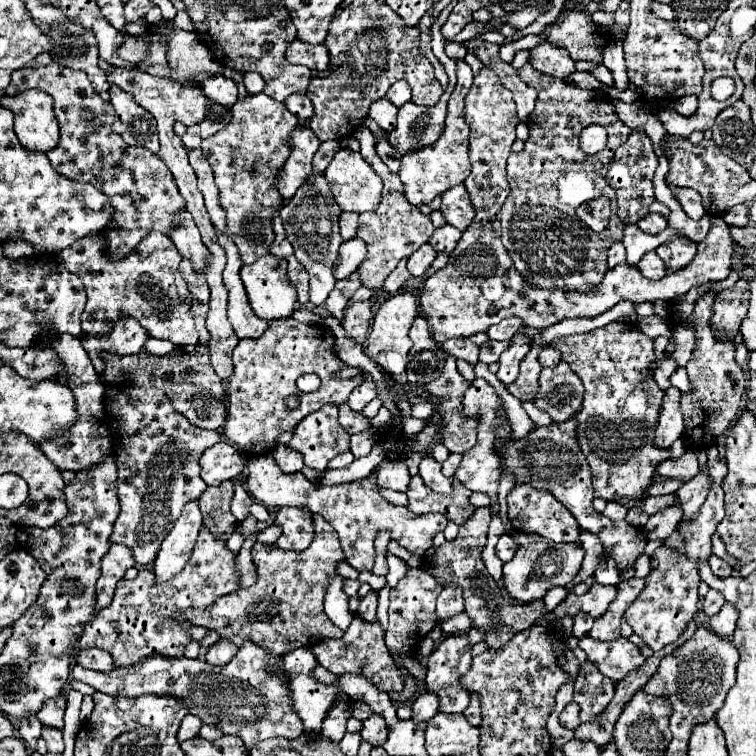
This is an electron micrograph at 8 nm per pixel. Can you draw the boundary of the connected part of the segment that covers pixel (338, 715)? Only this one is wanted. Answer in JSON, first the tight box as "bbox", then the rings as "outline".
{"bbox":[322,704,350,742],"outline":[[[338,704],[334,706],[328,716],[324,718],[324,726],[322,726],[322,734],[326,734],[326,738],[332,738],[334,742],[340,742],[342,736],[346,734],[346,720],[350,718],[350,706],[348,704]]]}

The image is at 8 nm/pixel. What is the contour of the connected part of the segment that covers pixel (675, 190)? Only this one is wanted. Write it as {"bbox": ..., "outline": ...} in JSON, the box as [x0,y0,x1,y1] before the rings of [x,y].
{"bbox":[670,186,704,220],"outline":[[[670,186],[670,190],[672,190],[672,194],[678,198],[678,202],[682,204],[684,212],[686,212],[690,218],[698,220],[698,218],[704,216],[704,206],[702,206],[700,194],[698,194],[696,190],[690,190],[690,188],[678,188],[678,186]]]}

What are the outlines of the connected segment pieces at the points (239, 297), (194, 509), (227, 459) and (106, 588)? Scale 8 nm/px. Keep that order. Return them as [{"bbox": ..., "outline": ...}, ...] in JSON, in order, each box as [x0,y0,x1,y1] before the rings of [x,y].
[{"bbox":[218,234,268,338],"outline":[[[218,234],[218,244],[226,250],[226,260],[228,260],[224,268],[224,286],[228,290],[228,320],[234,326],[238,338],[260,338],[268,328],[268,322],[258,318],[250,308],[248,294],[240,280],[242,260],[238,248],[224,234]]]},{"bbox":[154,500,203,582],"outline":[[[192,500],[184,506],[180,518],[176,520],[170,534],[164,538],[160,552],[154,560],[154,574],[158,582],[170,580],[174,574],[178,574],[184,568],[202,526],[203,518],[199,502]]]},{"bbox":[202,442,244,486],"outline":[[[218,442],[210,446],[202,458],[202,480],[208,486],[220,486],[224,480],[232,480],[244,470],[244,458],[238,448],[230,446],[228,442]]]},{"bbox":[96,544,134,608],"outline":[[[110,544],[108,554],[102,558],[102,576],[96,584],[96,608],[104,608],[112,602],[114,588],[118,580],[124,578],[124,572],[134,566],[134,556],[122,544]]]}]

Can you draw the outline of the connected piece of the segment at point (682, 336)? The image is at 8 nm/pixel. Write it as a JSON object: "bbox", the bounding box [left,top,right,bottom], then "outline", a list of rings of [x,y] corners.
{"bbox":[662,326,694,366],"outline":[[[676,326],[672,330],[672,342],[674,342],[674,352],[664,352],[662,358],[672,358],[678,362],[678,366],[686,366],[694,348],[694,330],[692,328],[682,328]]]}

